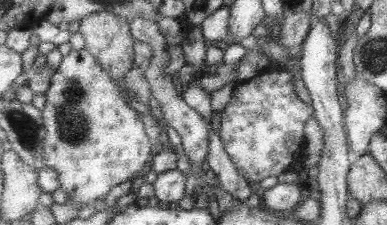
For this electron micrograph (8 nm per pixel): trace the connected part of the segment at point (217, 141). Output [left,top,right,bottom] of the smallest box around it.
[207,130,254,202]

